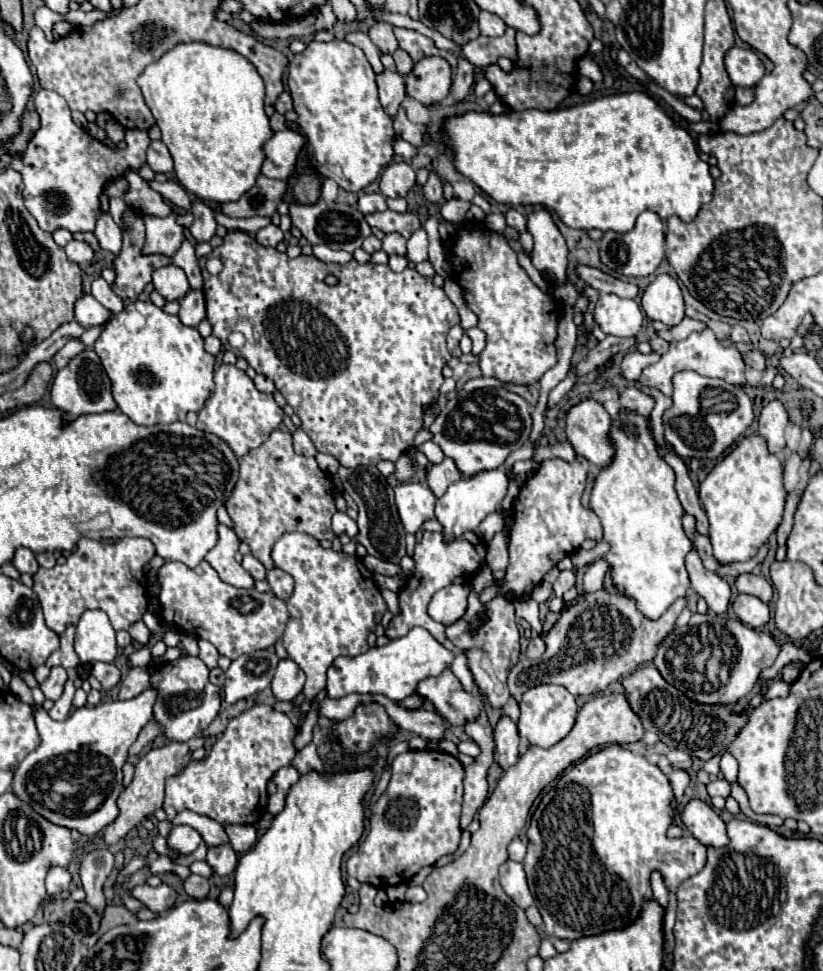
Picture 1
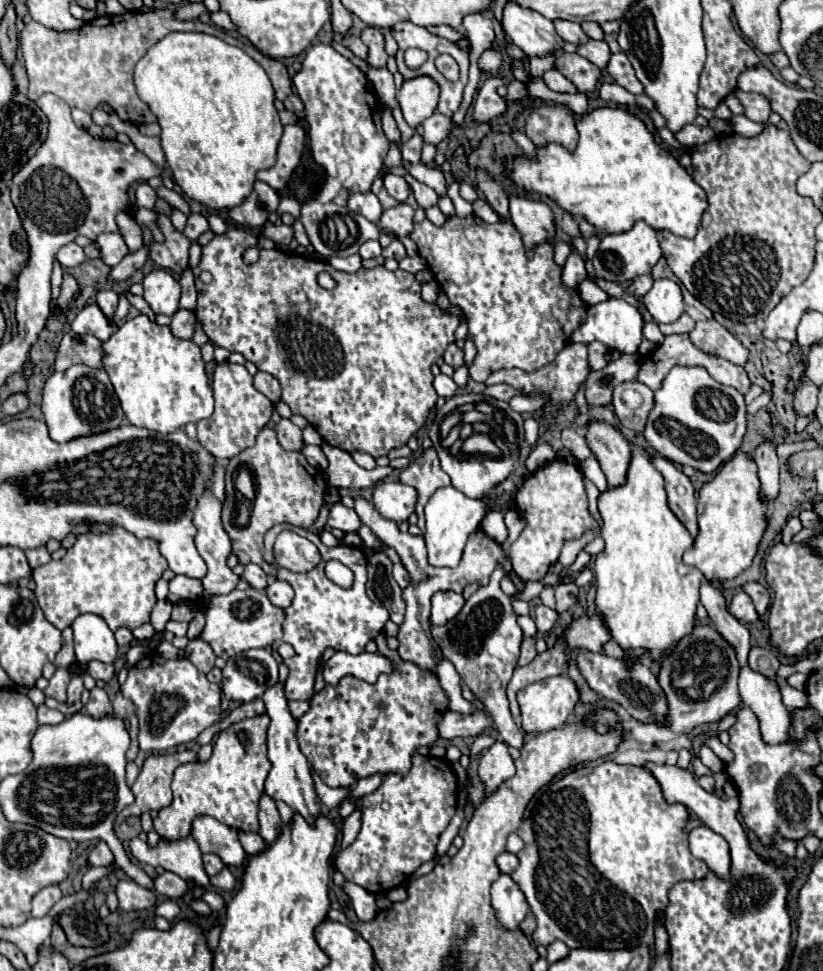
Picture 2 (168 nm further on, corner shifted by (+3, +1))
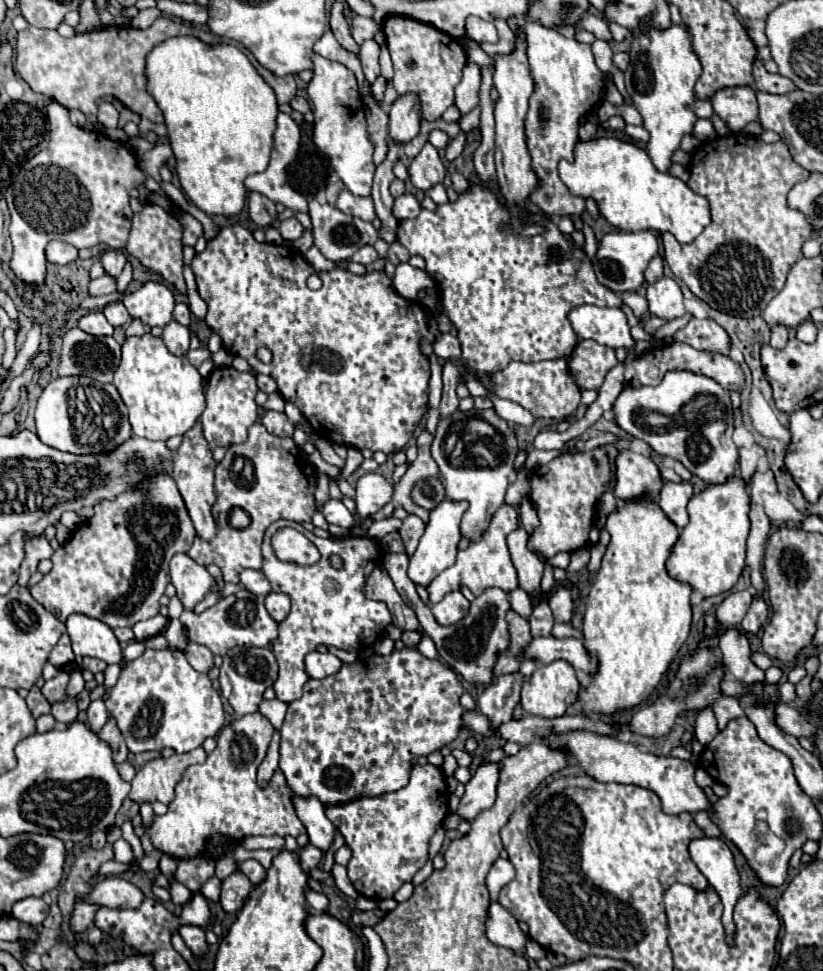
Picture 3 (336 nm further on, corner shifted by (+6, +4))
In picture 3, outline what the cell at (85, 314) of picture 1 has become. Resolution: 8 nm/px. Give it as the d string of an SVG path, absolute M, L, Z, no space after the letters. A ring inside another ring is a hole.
M101 311L95 313L87 313L81 321L79 321L79 329L91 333L91 335L113 335L113 325L105 319L105 315Z

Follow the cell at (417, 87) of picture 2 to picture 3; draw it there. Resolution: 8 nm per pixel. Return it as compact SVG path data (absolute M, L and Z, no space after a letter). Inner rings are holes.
M413 95L399 97L389 111L389 137L397 145L409 143L415 135L419 135L421 115L417 115L417 103L413 103Z

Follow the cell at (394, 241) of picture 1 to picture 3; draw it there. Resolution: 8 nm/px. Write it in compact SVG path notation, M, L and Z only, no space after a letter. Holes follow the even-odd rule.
M393 243L393 247L389 247L389 261L393 265L399 265L399 263L405 263L409 261L409 251L405 247L401 247L401 243Z

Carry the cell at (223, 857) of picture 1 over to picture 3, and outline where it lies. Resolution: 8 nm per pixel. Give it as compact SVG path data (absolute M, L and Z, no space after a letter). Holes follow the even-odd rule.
M197 857L197 859L181 859L177 865L177 875L181 883L189 891L199 891L201 885L213 877L215 873L215 863L207 857Z

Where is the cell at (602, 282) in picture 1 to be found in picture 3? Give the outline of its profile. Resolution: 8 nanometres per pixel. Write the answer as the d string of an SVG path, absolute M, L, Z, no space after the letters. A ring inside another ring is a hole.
M655 255L645 271L645 279L647 279L647 283L655 283L659 277L663 277L663 259L659 255Z

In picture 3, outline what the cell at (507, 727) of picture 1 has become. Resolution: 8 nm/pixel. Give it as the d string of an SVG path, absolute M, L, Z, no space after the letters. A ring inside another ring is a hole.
M483 763L477 773L465 785L465 793L459 801L457 815L463 821L473 821L483 809L489 809L495 803L495 787L499 779L499 763Z

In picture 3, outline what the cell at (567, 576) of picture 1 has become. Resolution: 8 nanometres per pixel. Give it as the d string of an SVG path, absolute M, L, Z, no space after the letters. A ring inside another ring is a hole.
M561 587L557 589L555 593L549 595L547 599L551 611L553 611L553 617L555 617L555 623L569 623L571 621L571 615L573 615L573 597L571 597L571 591Z

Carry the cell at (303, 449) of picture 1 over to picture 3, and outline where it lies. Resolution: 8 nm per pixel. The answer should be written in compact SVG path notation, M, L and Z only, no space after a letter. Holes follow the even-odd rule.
M265 411L261 415L261 423L265 425L265 429L277 437L293 437L295 425L287 419L285 413L277 413L277 411Z

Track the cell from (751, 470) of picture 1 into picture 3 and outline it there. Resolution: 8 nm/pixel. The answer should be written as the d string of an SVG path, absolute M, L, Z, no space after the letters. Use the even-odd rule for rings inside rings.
M731 477L725 485L709 485L703 493L689 501L689 523L681 529L677 543L665 563L667 573L691 585L703 597L713 597L729 591L743 567L745 567L745 547L749 535L749 493L741 477Z

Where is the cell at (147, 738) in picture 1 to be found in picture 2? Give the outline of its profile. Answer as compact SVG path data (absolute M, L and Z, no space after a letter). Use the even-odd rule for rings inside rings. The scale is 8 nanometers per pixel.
M120 690L116 692L112 704L114 704L114 714L120 716L120 718L124 718L124 722L126 722L126 726L128 726L132 744L130 744L130 750L128 750L126 758L128 758L128 760L134 760L136 754L138 754L138 750L140 750L140 748L138 748L138 718L136 718L136 706L134 706L134 702L132 702L130 698L122 696Z

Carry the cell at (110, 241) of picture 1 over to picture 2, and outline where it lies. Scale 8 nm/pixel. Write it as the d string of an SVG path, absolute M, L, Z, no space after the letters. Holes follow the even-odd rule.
M102 232L96 238L96 242L100 246L104 264L108 264L108 266L116 266L128 254L128 246L124 244L124 240L118 232Z

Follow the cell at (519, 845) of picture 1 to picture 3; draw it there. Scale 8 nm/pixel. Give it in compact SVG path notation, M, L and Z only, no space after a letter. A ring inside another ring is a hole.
M497 859L497 861L491 865L489 875L487 875L487 879L485 879L491 901L497 901L499 891L501 891L513 877L515 877L515 867L511 865L509 859Z

